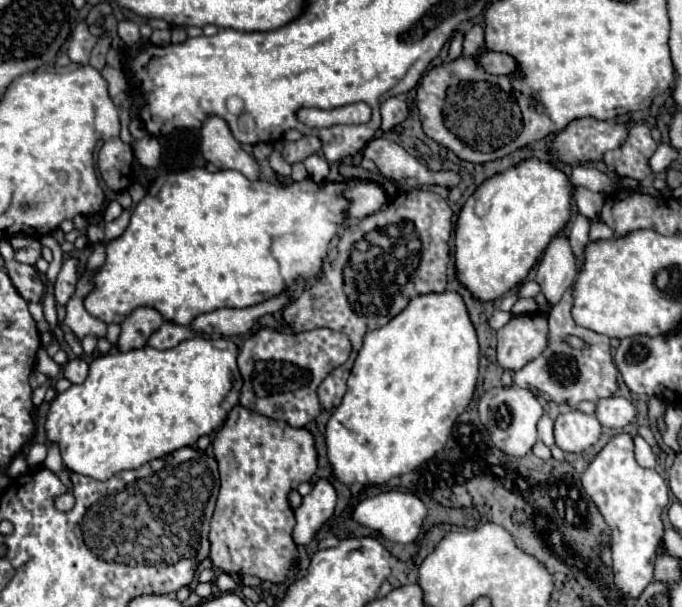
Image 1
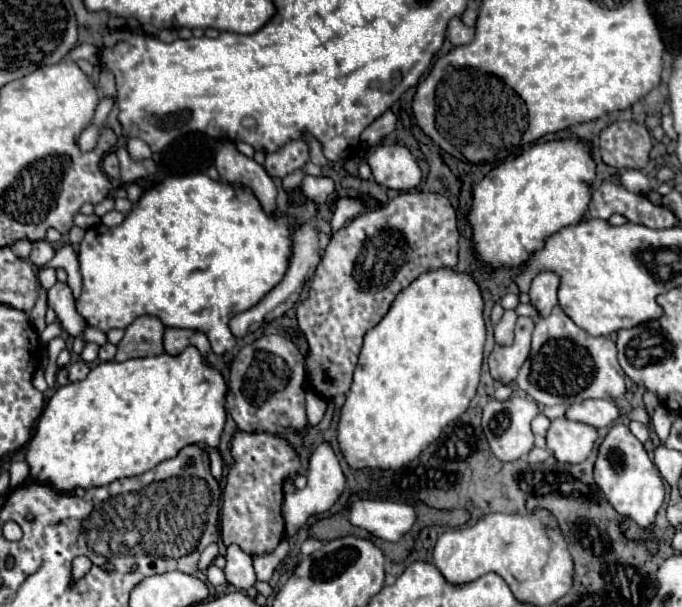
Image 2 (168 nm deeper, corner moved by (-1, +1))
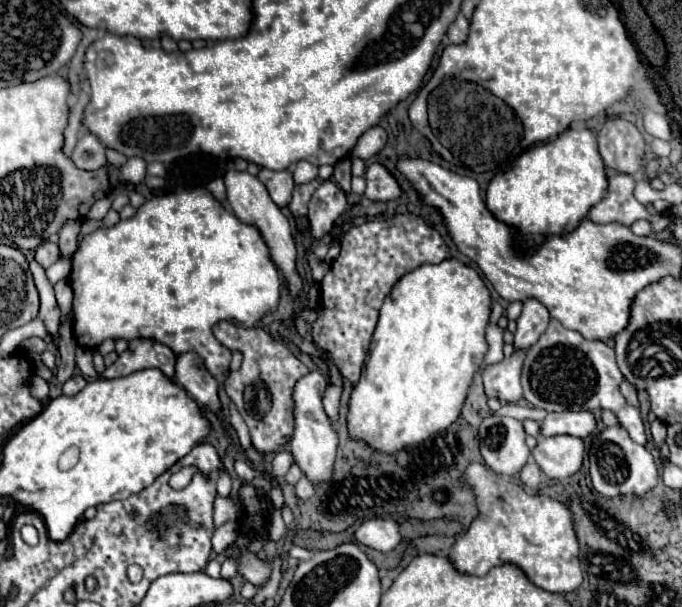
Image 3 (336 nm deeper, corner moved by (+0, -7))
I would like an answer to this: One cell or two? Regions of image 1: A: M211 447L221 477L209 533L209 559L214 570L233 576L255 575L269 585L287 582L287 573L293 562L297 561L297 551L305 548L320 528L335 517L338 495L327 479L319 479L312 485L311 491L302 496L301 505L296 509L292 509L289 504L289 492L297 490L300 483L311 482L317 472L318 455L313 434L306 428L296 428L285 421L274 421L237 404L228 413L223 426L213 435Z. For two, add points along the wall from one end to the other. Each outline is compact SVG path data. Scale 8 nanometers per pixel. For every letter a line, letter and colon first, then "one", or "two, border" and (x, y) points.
A: two, border (292, 509), (295, 521), (291, 531), (292, 540), (300, 547)

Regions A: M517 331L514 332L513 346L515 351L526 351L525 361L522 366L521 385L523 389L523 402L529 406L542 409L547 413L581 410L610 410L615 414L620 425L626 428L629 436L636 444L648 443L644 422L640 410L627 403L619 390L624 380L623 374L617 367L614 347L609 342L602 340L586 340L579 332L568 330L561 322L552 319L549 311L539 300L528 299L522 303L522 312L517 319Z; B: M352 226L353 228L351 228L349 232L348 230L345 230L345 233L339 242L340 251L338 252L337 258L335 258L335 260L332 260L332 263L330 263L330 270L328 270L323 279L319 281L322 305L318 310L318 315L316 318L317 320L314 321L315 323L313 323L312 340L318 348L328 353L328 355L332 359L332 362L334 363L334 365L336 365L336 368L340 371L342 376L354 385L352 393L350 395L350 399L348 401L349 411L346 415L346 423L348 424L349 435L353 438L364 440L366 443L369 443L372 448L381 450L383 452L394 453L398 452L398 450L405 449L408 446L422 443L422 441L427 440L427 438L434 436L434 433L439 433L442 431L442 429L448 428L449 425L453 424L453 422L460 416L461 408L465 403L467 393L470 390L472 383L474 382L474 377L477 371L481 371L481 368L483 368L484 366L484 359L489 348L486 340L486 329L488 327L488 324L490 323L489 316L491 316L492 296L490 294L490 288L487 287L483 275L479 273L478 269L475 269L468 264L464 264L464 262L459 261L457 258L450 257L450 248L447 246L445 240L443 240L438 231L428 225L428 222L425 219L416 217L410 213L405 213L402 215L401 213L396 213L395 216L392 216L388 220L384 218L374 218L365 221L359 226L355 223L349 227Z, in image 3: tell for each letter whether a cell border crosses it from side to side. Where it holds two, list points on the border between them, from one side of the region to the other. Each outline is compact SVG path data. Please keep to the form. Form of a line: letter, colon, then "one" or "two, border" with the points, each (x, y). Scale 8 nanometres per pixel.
A: two, border (551, 318), (538, 340), (525, 350)
B: two, border (450, 257), (437, 263), (417, 265), (390, 288), (380, 305), (359, 379), (353, 384)

